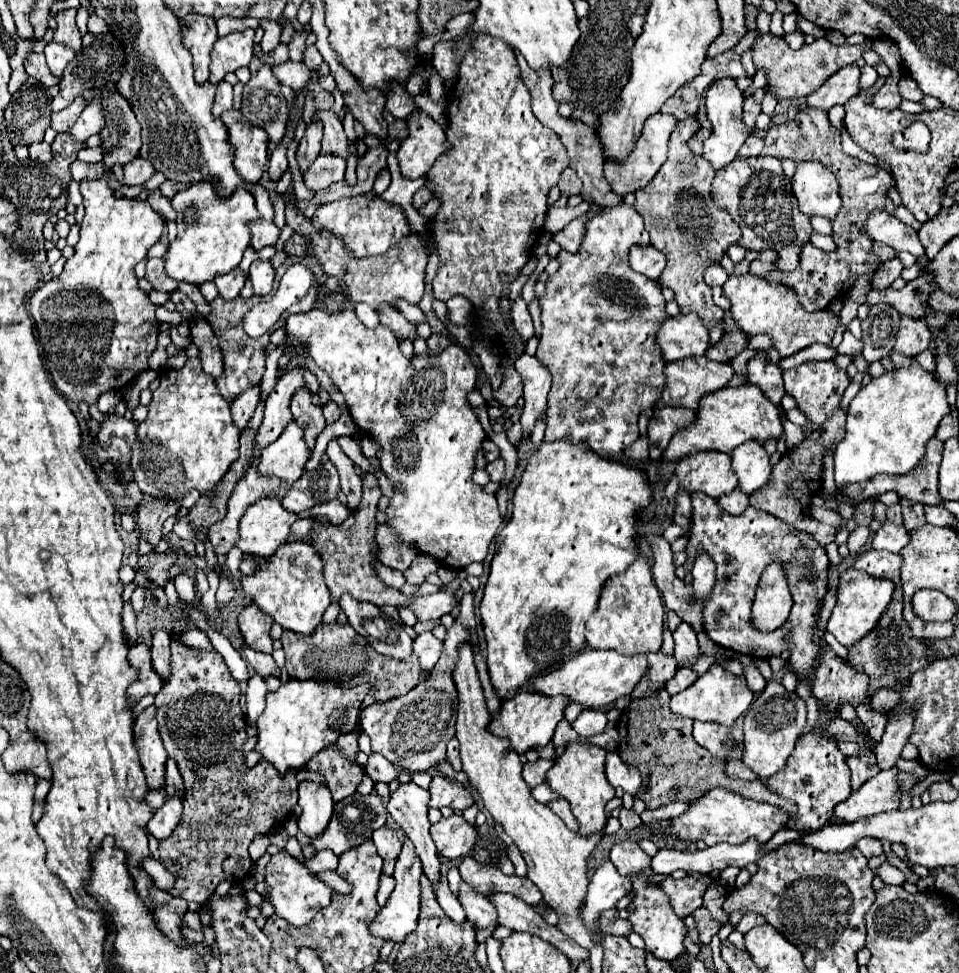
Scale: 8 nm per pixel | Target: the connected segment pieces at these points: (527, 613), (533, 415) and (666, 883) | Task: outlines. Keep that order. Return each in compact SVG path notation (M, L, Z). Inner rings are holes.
M543 442L539 450L535 450L527 462L527 468L521 476L521 484L515 490L513 496L513 514L511 520L507 522L507 526L503 528L501 536L499 536L499 548L493 556L491 562L491 570L489 570L489 578L485 584L485 592L483 592L483 600L481 600L481 620L483 620L483 632L487 638L487 670L489 670L489 678L493 684L495 694L501 700L513 698L517 694L517 690L529 682L529 678L541 674L539 662L545 662L545 672L553 672L557 666L561 666L563 662L569 662L573 656L577 656L585 646L585 622L587 618L597 610L597 602L599 602L599 594L603 584L607 582L607 578L615 576L617 572L623 572L635 558L635 530L633 530L633 522L635 516L641 508L645 508L651 502L651 490L649 484L645 480L645 474L639 470L631 470L623 464L617 464L613 460L605 460L601 456L595 456L585 444L567 444L567 442Z
M521 354L515 358L515 370L521 374L523 386L525 386L525 394L523 394L525 406L521 414L521 424L525 432L531 434L539 416L547 410L551 374L545 370L541 362L537 362L535 356L527 356L527 354Z
M701 874L701 878L693 878L693 876L685 876L681 880L673 880L671 876L667 876L661 882L661 888L667 892L667 896L673 902L673 910L679 918L687 918L693 910L701 908L703 904L703 894L705 890L715 884L717 878L711 874Z

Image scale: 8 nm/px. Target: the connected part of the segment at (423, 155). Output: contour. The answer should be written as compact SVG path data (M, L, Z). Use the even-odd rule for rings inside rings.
M423 110L413 112L407 120L409 136L401 140L397 160L405 178L419 178L429 172L441 152L449 148L443 128Z

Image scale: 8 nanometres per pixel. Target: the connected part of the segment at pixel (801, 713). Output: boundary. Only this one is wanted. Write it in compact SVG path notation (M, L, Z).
M771 680L749 706L749 712L745 712L743 722L745 722L743 724L743 730L745 730L743 762L749 768L753 768L753 772L759 778L769 778L781 772L781 768L785 768L795 748L795 742L803 734L807 726L807 706L805 706L805 700L801 700L795 692L787 692L779 682Z

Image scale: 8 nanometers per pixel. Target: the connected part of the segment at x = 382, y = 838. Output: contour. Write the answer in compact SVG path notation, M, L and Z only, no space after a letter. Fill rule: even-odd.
M383 826L383 828L379 828L379 830L373 832L373 842L377 846L379 856L385 860L383 872L387 876L391 876L393 874L393 868L395 868L395 860L397 860L399 852L401 852L401 842L399 842L397 834L391 828L385 828Z

